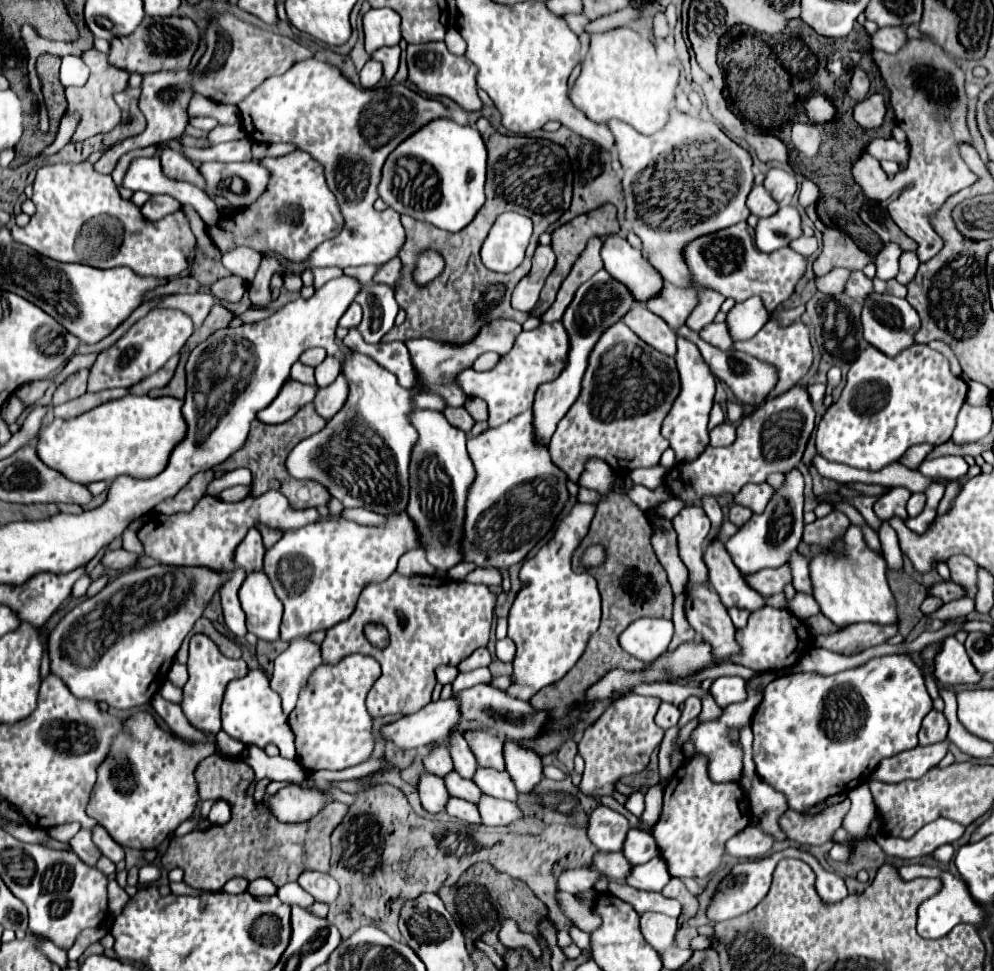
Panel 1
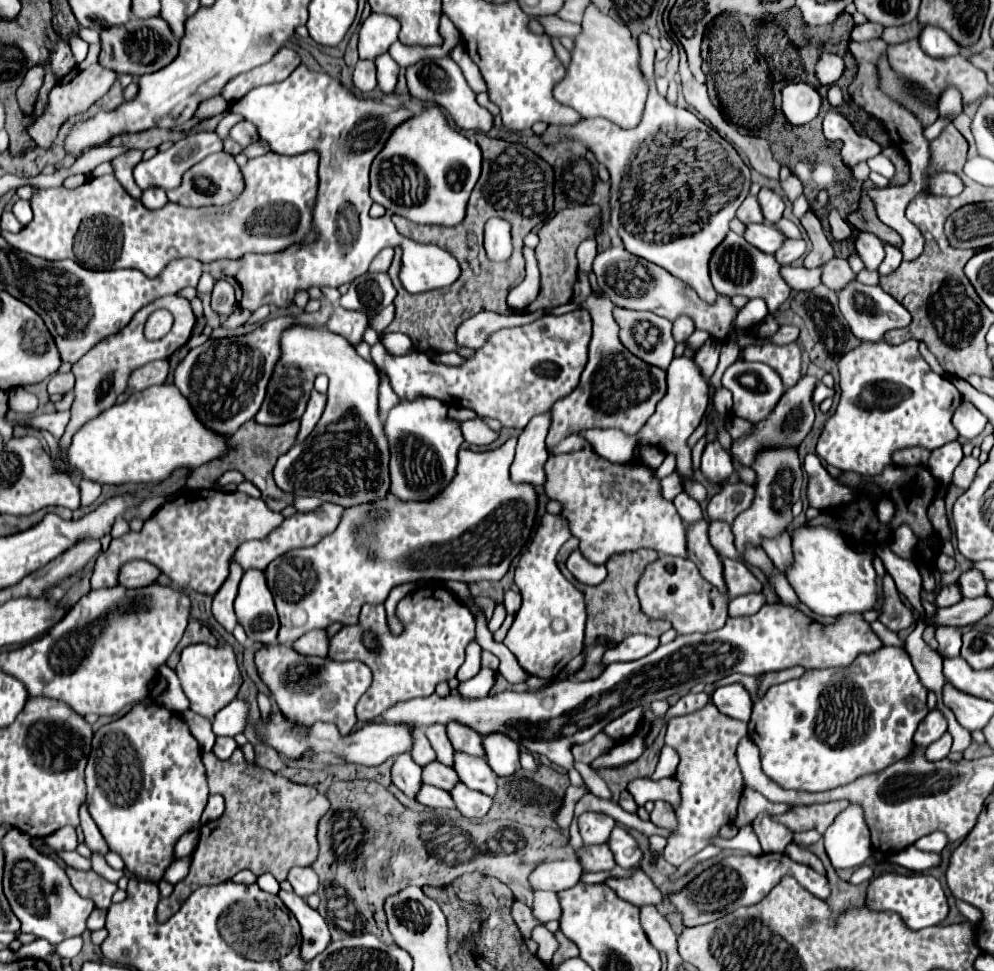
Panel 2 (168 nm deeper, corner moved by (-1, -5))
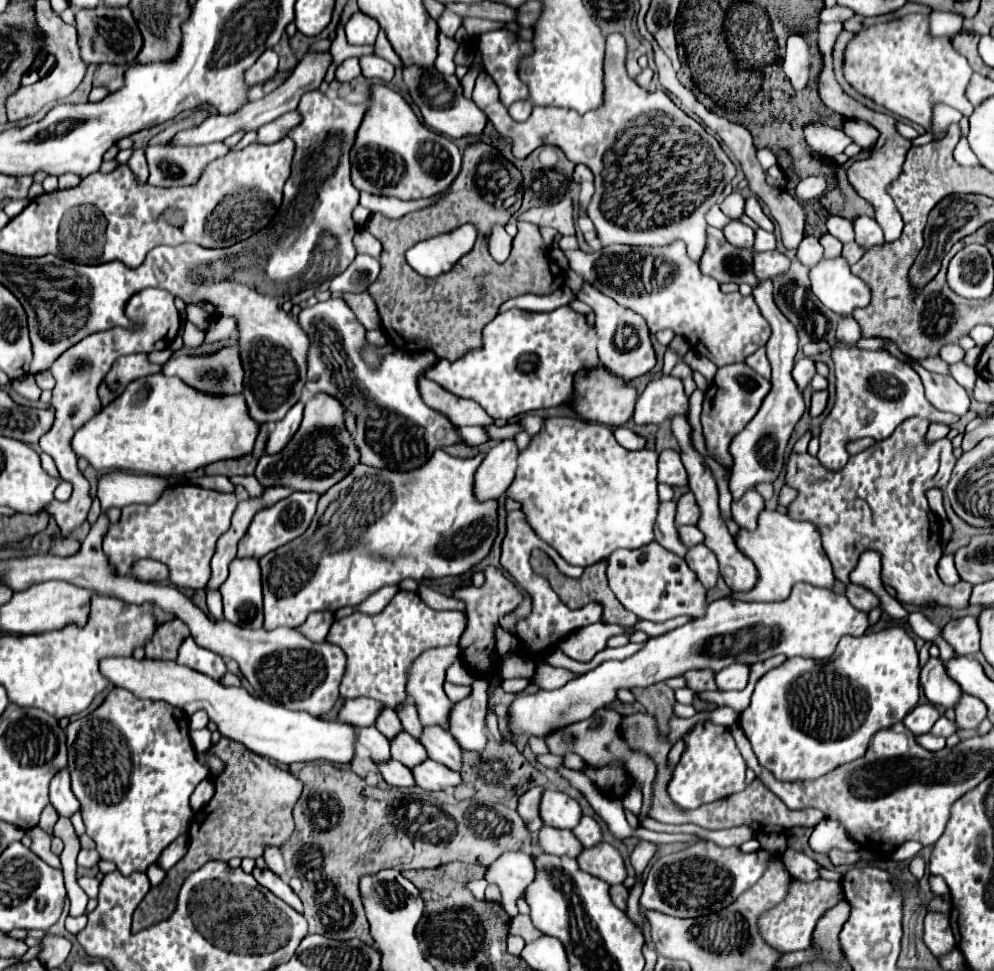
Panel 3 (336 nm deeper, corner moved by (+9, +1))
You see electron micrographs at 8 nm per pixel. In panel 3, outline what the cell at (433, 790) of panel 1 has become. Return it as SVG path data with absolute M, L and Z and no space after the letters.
M373 726L359 728L359 742L357 744L363 744L371 752L373 762L387 762L391 758L387 738Z

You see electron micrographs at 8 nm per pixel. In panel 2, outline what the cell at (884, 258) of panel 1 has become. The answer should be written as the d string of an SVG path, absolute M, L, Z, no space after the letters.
M861 232L861 234L857 236L855 246L857 246L857 254L859 254L859 258L865 262L867 270L875 270L875 272L877 272L877 268L881 266L881 260L885 258L883 242L881 242L877 236L873 236L873 234Z

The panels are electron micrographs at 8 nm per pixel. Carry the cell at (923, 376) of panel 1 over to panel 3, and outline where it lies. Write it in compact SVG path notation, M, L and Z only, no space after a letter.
M855 346L835 348L833 362L837 376L837 396L833 410L821 424L817 452L817 460L821 462L821 466L829 470L841 470L847 464L847 442L865 436L876 441L889 438L893 430L899 426L899 422L911 416L923 416L931 422L943 424L955 424L959 420L959 416L939 412L933 404L929 404L923 392L923 384L915 370L887 352L867 352L857 350Z

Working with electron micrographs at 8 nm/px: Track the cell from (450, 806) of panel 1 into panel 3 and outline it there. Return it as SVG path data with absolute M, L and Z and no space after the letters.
M395 760L377 762L377 770L389 786L413 786L415 784L415 780L411 780L411 772L401 762L395 762Z

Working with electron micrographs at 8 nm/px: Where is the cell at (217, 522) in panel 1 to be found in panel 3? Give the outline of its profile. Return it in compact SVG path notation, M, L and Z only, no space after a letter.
M179 484L165 488L153 504L131 504L121 508L121 518L109 524L103 536L103 552L119 574L129 574L133 562L141 558L159 560L169 566L171 582L179 588L205 588L211 576L209 562L215 554L215 544L231 524L237 498L201 486Z

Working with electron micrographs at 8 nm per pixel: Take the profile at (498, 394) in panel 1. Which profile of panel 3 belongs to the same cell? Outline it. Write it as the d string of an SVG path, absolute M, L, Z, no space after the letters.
M561 306L553 312L525 312L513 308L509 312L497 314L497 318L483 328L483 346L479 350L471 350L455 362L441 360L425 376L451 394L475 400L491 418L511 420L531 410L557 408L567 404L567 398L571 398L571 390L575 390L575 374L583 370L583 366L599 366L597 330L595 326L587 326L587 318L583 314L575 312L571 306Z

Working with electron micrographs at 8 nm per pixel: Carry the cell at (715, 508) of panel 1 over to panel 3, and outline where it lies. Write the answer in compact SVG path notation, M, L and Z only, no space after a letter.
M673 376L653 378L635 404L637 424L661 424L671 420L675 414L685 414L689 398L683 392L683 384Z

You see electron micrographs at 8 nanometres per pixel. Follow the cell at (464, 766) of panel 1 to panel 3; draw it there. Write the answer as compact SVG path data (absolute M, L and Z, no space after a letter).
M407 702L407 706L403 706L403 710L397 710L397 716L401 720L401 726L405 732L409 732L413 738L421 736L421 722L417 718L417 708L413 702Z

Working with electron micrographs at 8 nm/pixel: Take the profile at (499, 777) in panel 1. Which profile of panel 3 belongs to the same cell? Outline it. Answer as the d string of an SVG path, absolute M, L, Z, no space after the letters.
M425 726L423 738L419 738L423 748L427 750L427 756L439 764L445 764L451 770L461 768L461 746L455 742L455 738L443 730L441 726Z

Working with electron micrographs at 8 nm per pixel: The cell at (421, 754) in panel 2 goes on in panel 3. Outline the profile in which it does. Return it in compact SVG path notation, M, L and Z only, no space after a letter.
M383 708L381 714L375 720L375 726L387 738L391 738L391 736L395 736L395 734L399 734L403 730L401 728L401 722L399 722L399 718L397 718L397 714L395 714L393 708Z

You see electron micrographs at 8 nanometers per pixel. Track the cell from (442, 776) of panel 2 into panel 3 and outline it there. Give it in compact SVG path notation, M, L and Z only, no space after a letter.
M399 732L393 740L389 740L389 746L391 746L391 758L399 760L407 768L421 764L427 758L425 748L407 732Z

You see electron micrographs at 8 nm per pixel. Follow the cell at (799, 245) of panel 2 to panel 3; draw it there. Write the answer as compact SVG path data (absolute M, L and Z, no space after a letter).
M761 228L755 230L755 244L753 244L755 252L765 252L765 250L775 250L775 236L771 232L765 232Z

